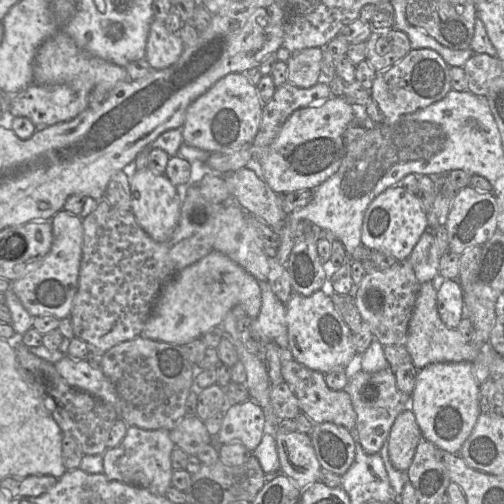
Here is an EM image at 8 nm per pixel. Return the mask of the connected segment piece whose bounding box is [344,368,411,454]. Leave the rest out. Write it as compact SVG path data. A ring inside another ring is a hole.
M387 368L375 373L358 370L348 379L346 390L356 412L356 430L362 448L367 454L377 454L387 441L396 417L410 409L411 395L401 392L397 385L394 370Z

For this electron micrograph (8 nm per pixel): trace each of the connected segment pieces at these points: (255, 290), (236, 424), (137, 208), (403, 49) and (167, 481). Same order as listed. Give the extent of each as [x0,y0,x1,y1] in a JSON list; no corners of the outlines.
[[140,250,262,346],[218,399,266,452],[130,167,182,241],[365,28,412,72],[103,426,175,496]]

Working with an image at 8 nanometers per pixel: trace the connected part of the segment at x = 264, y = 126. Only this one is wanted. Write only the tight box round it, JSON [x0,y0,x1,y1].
[252,82,330,161]

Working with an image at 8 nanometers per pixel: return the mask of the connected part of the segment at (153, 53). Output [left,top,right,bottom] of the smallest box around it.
[145,19,185,69]

